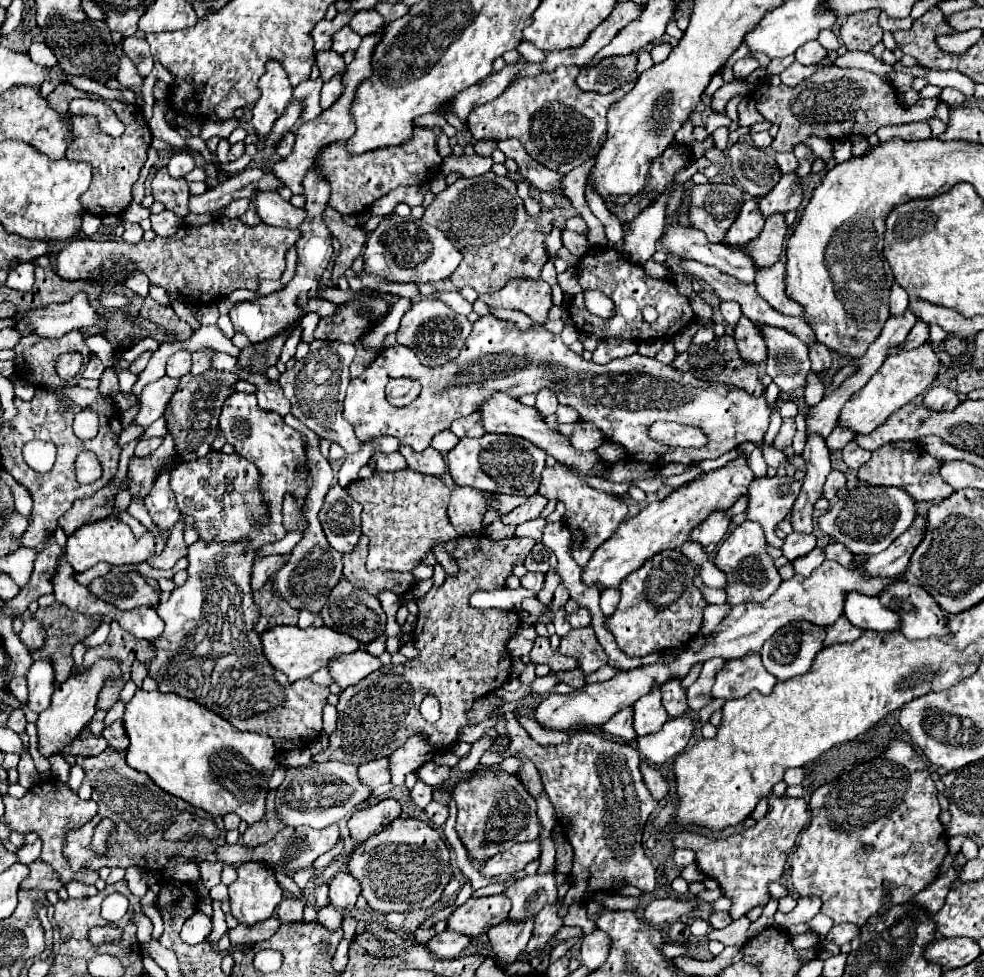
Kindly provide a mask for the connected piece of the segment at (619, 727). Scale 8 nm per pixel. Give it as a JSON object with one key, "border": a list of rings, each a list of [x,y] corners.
{"border":[[[626,707],[620,713],[616,713],[616,717],[612,717],[608,723],[602,725],[602,729],[606,733],[610,733],[612,737],[624,739],[624,741],[632,741],[636,737],[634,725],[632,725],[632,717],[634,717],[634,709]]]}

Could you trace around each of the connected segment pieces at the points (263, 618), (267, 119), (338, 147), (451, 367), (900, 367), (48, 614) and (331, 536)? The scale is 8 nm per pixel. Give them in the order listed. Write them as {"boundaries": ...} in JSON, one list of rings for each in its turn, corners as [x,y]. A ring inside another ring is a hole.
{"boundaries":[[[[274,577],[254,593],[256,603],[260,605],[260,621],[256,625],[256,633],[264,633],[278,625],[296,625],[298,611],[288,605],[286,599],[282,599],[274,589]]],[[[268,61],[268,69],[264,77],[260,77],[258,87],[262,97],[252,109],[252,123],[262,139],[266,133],[270,133],[274,121],[284,113],[286,105],[292,100],[293,87],[288,77],[284,77],[284,69],[280,69],[278,61]]],[[[426,127],[416,129],[412,141],[404,145],[392,149],[376,149],[376,153],[364,153],[360,157],[348,157],[348,151],[344,151],[344,143],[328,145],[328,149],[324,149],[324,153],[316,157],[316,161],[324,165],[324,175],[332,185],[330,205],[342,215],[358,215],[366,211],[376,199],[384,197],[400,185],[410,187],[428,183],[438,175],[442,165],[442,157],[436,151],[436,137]]],[[[486,315],[474,323],[472,337],[464,343],[460,357],[440,369],[424,369],[418,357],[404,345],[386,347],[360,377],[350,381],[344,401],[344,419],[354,427],[360,441],[392,435],[402,445],[408,445],[414,451],[424,451],[430,447],[434,435],[450,429],[454,419],[478,411],[492,393],[502,391],[520,399],[528,393],[536,395],[540,389],[556,391],[558,401],[574,407],[582,421],[596,423],[608,441],[624,445],[632,459],[652,463],[654,467],[664,465],[666,453],[672,451],[672,447],[648,437],[648,429],[656,421],[698,425],[708,433],[710,441],[706,447],[684,449],[684,465],[692,465],[704,459],[718,459],[746,441],[760,447],[772,411],[764,395],[752,397],[734,385],[700,381],[692,373],[682,373],[672,365],[664,365],[638,353],[606,365],[596,365],[570,351],[560,335],[550,333],[542,325],[532,325],[522,331],[510,321]],[[390,377],[418,379],[422,383],[418,399],[406,407],[390,405],[384,395]],[[636,399],[644,403],[634,407]]],[[[928,343],[914,349],[914,351],[902,349],[900,353],[892,355],[892,357],[888,357],[888,361],[884,361],[884,365],[878,369],[876,377],[872,377],[872,381],[868,381],[868,385],[860,393],[854,393],[850,397],[848,405],[844,405],[838,421],[842,425],[854,429],[854,433],[874,431],[894,411],[898,411],[900,407],[910,403],[914,397],[922,395],[932,385],[932,381],[936,379],[938,367],[940,367],[940,359],[936,357],[936,353],[932,351],[932,347]]],[[[54,601],[50,607],[44,609],[40,607],[36,619],[44,623],[48,635],[44,649],[34,651],[32,659],[36,661],[38,657],[50,657],[50,661],[56,665],[56,687],[58,687],[62,681],[70,677],[72,647],[84,637],[88,637],[94,629],[98,629],[102,617],[86,617]]],[[[332,485],[332,489],[328,491],[328,497],[324,499],[320,521],[328,543],[336,551],[350,553],[356,547],[362,535],[360,511],[362,507],[356,501],[352,501],[340,485]]]]}

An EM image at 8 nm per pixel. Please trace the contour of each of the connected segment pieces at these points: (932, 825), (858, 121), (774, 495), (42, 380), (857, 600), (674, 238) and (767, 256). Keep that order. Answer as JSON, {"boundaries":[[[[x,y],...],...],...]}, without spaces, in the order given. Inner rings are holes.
{"boundaries":[[[[900,739],[890,741],[882,757],[866,761],[846,777],[818,787],[810,799],[810,815],[810,823],[792,855],[792,883],[798,895],[818,895],[822,899],[820,913],[828,915],[834,925],[864,925],[880,909],[886,891],[890,891],[892,903],[910,901],[938,877],[942,859],[948,853],[946,831],[938,819],[936,783],[930,779],[924,759]]],[[[822,67],[812,77],[800,81],[796,87],[774,87],[762,81],[752,93],[752,99],[762,117],[780,127],[780,133],[772,141],[772,149],[784,153],[790,153],[794,145],[804,143],[810,135],[824,139],[844,139],[848,135],[868,137],[886,125],[928,121],[930,117],[936,117],[936,113],[908,113],[902,105],[898,105],[894,87],[888,83],[888,79],[864,69]]],[[[762,477],[754,479],[748,493],[750,493],[750,503],[748,503],[748,519],[756,521],[762,525],[766,533],[766,541],[770,545],[780,548],[784,540],[774,535],[776,523],[780,523],[792,509],[798,493],[802,489],[802,479],[794,477]]],[[[78,329],[72,333],[66,333],[58,341],[44,341],[42,337],[36,337],[36,335],[24,337],[14,351],[16,351],[16,359],[14,359],[16,373],[28,379],[28,383],[34,383],[34,385],[40,383],[40,387],[46,387],[46,389],[66,387],[66,381],[62,381],[56,375],[56,369],[54,369],[56,357],[68,351],[82,351],[84,359],[88,355],[84,337],[80,335]]],[[[848,593],[844,615],[848,617],[848,621],[852,621],[852,625],[860,629],[870,629],[870,631],[898,631],[900,629],[900,617],[894,611],[884,609],[884,605],[880,605],[880,599],[876,597]]],[[[668,225],[666,233],[662,235],[664,249],[684,257],[696,259],[700,263],[712,265],[742,283],[754,283],[756,267],[744,255],[742,249],[732,249],[722,243],[710,243],[704,233],[698,229],[686,229],[682,225]]],[[[782,213],[770,215],[766,219],[766,225],[760,233],[760,237],[756,237],[754,241],[750,241],[746,247],[752,251],[752,259],[758,267],[770,267],[778,261],[782,247],[784,247],[784,239],[788,235],[788,225],[784,221]]]]}

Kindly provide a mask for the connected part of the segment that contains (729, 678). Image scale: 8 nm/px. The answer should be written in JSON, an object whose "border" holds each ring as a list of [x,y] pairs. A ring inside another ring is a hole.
{"border":[[[752,653],[744,659],[726,661],[726,665],[716,675],[712,695],[722,697],[726,701],[744,697],[754,689],[764,693],[764,695],[770,695],[774,685],[776,685],[776,677],[772,677],[764,669],[764,665],[760,661],[760,655]]]}

